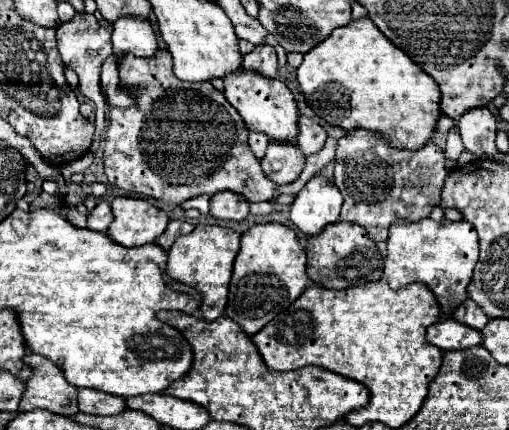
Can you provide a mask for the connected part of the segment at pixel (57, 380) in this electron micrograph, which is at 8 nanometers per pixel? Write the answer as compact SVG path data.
M26 354L26 364L34 368L34 376L26 382L20 410L44 408L54 414L78 414L78 390L66 380L62 368L40 354Z

